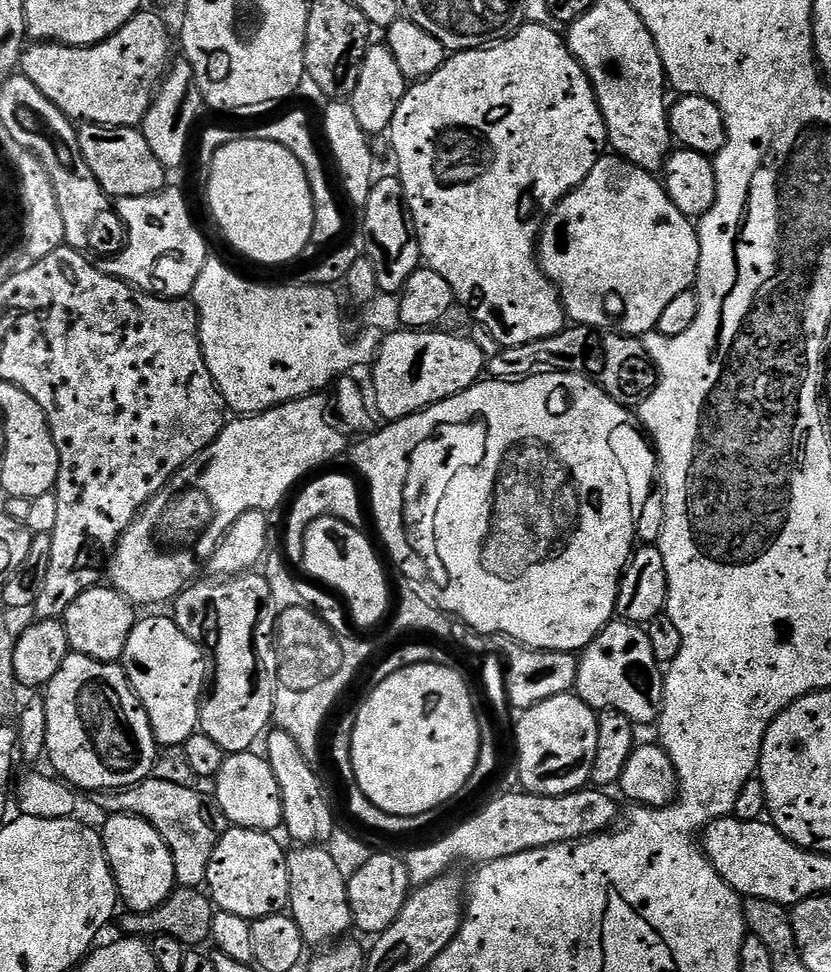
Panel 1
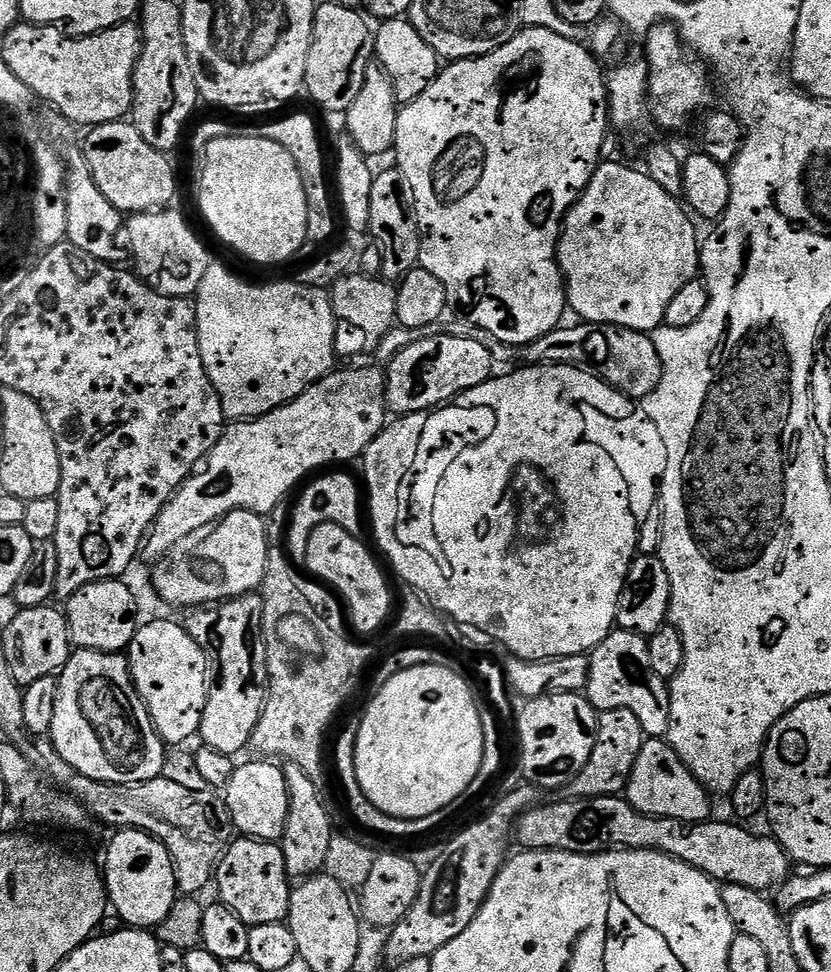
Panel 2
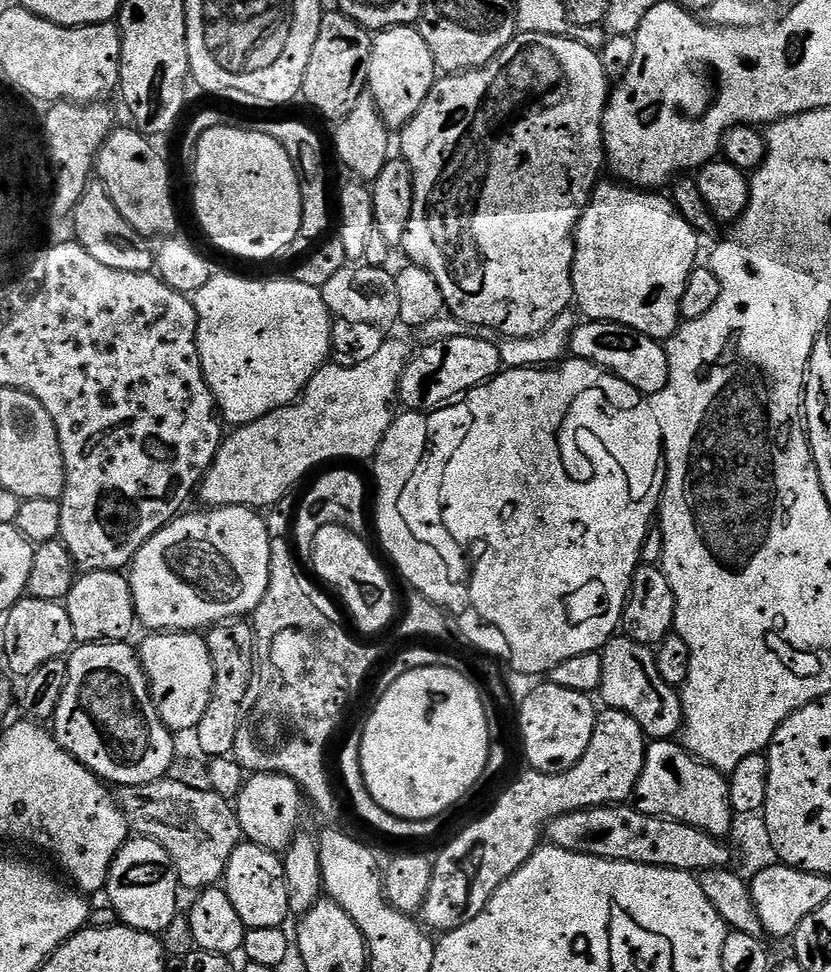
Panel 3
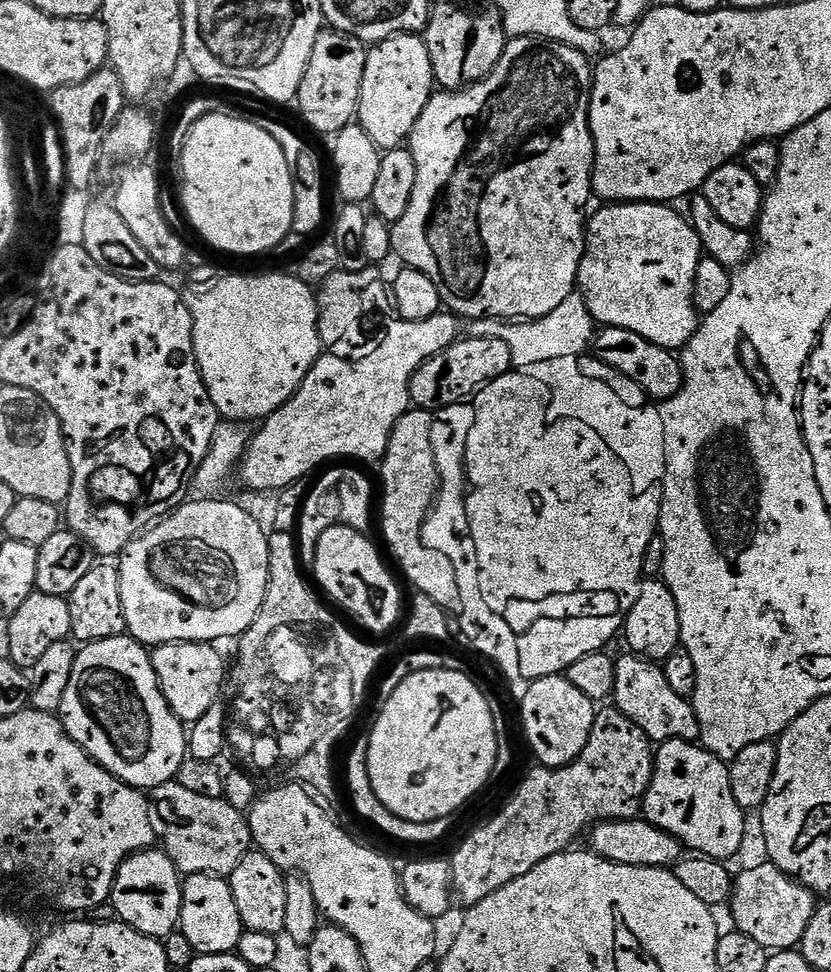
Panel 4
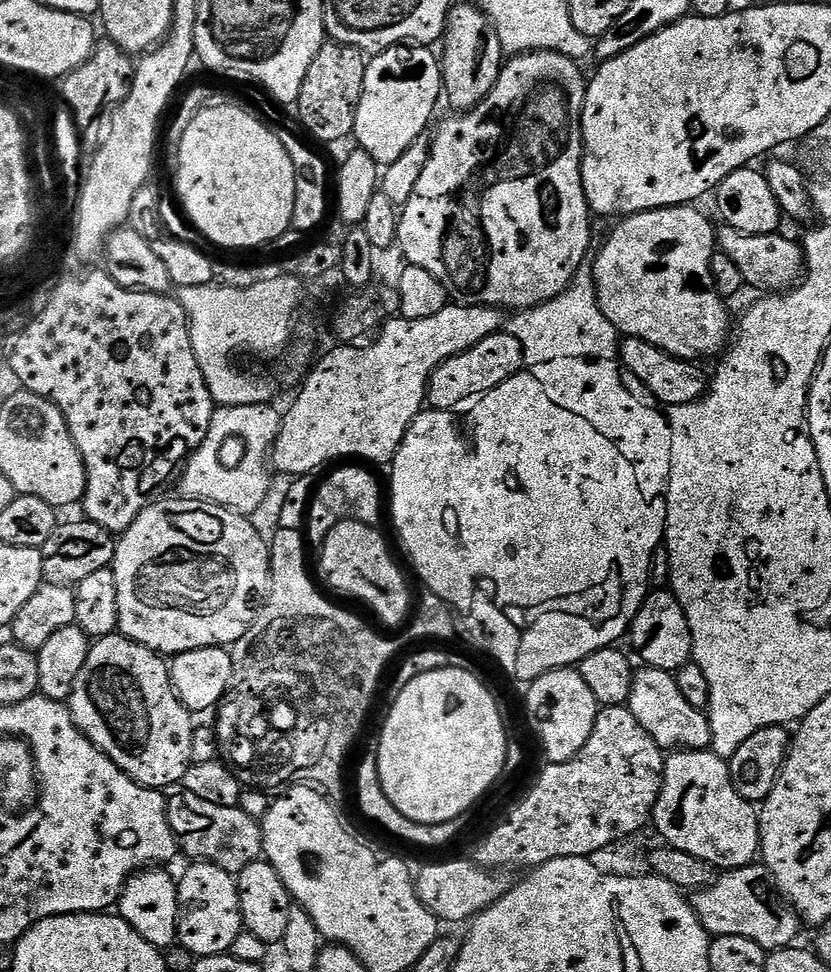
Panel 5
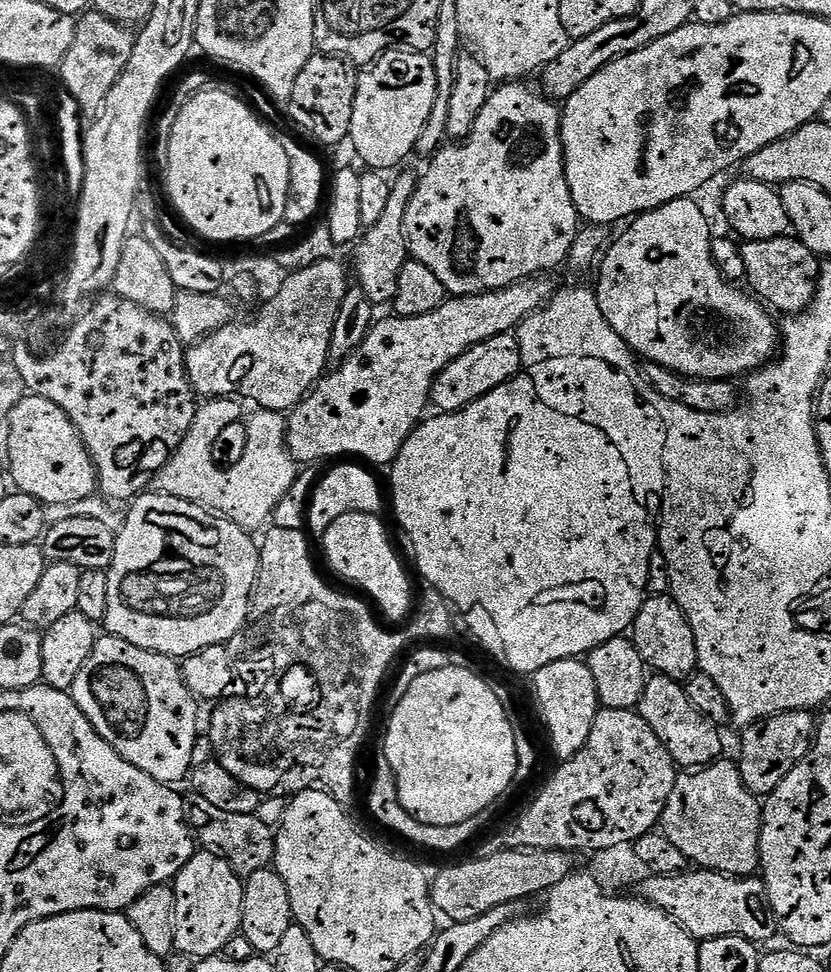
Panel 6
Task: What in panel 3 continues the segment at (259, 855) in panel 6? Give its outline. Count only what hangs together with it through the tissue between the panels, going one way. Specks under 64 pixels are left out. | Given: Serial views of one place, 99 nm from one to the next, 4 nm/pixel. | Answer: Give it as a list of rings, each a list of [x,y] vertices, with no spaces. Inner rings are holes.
[[[170,779],[149,784],[126,784],[119,789],[118,803],[137,837],[158,842],[170,854],[181,889],[203,890],[219,885],[230,854],[242,843],[236,809],[218,793],[190,790]]]

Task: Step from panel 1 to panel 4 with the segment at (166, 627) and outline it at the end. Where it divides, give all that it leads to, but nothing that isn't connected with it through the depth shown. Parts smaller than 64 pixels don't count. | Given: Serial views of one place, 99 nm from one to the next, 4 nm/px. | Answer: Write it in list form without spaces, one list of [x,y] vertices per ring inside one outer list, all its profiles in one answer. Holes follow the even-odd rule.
[[[170,642],[157,644],[151,649],[152,665],[158,674],[158,682],[170,710],[185,726],[191,726],[210,710],[221,699],[220,691],[224,688],[224,656],[215,643],[199,644],[198,642]]]

